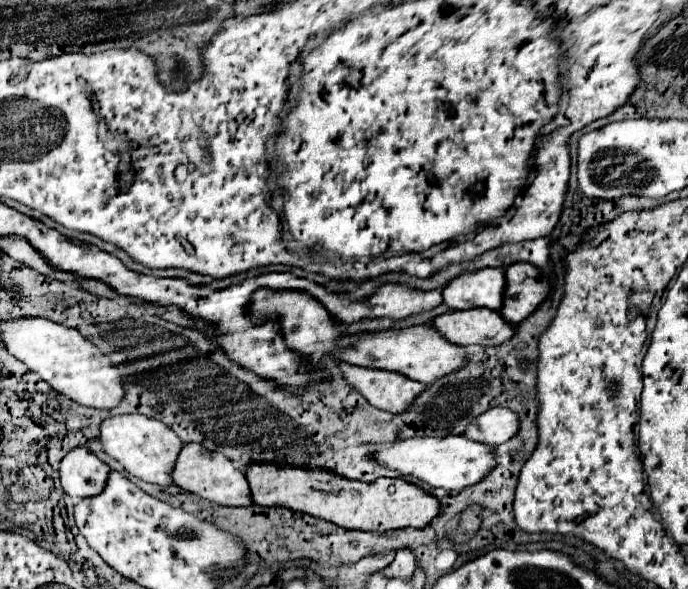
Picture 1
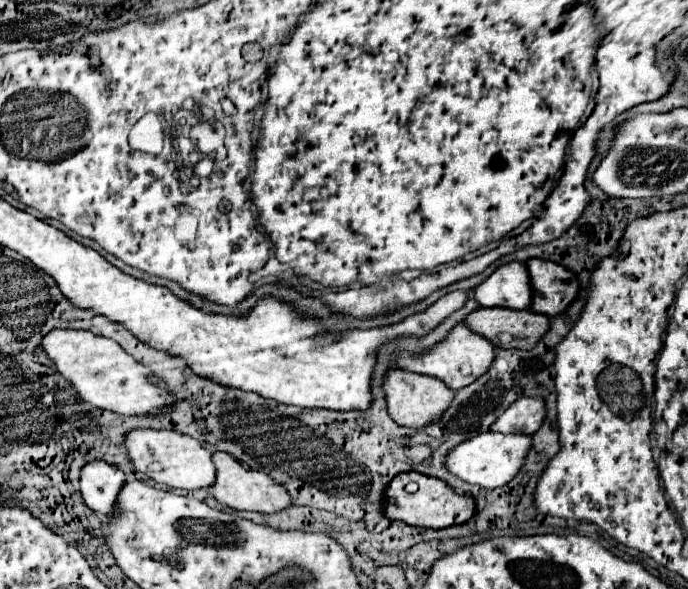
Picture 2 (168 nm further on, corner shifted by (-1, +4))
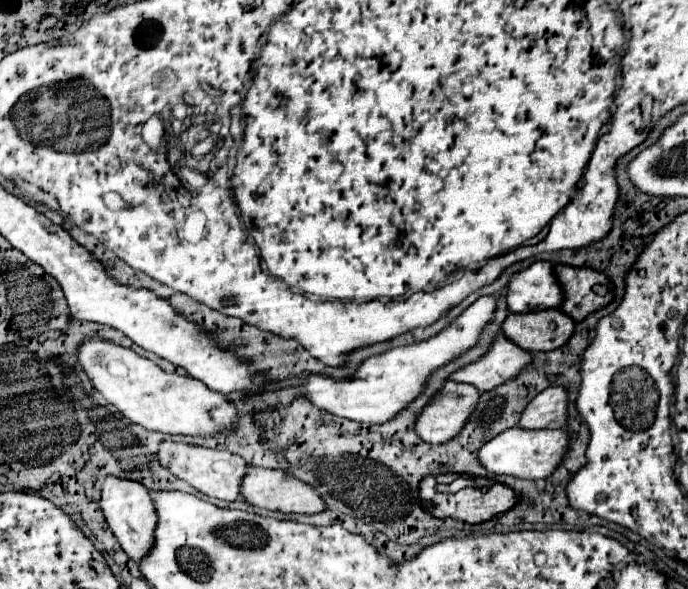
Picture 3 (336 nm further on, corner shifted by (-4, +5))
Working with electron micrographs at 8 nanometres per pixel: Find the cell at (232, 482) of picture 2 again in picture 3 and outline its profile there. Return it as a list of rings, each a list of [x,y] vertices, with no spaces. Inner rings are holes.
[[[251,466],[247,476],[243,478],[241,492],[247,504],[267,508],[267,510],[279,510],[279,512],[299,512],[299,514],[317,514],[327,508],[327,504],[321,500],[321,494],[315,488],[309,488],[309,484],[297,480],[295,476],[289,476],[281,470],[265,470]]]

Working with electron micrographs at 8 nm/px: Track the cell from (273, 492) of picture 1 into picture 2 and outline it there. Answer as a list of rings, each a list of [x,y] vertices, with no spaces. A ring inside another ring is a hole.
[[[400,473],[390,481],[390,485],[384,489],[384,513],[390,519],[400,519],[406,525],[412,527],[430,527],[430,529],[444,529],[450,525],[464,523],[474,513],[474,499],[466,495],[456,495],[444,481],[422,475],[422,473]],[[408,483],[416,483],[416,491],[406,491]]]

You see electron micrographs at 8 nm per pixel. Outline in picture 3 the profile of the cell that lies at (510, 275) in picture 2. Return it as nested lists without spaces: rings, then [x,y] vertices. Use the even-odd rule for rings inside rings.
[[[535,262],[531,268],[515,274],[509,282],[507,304],[515,314],[559,308],[563,290],[555,276],[555,268],[549,262]]]

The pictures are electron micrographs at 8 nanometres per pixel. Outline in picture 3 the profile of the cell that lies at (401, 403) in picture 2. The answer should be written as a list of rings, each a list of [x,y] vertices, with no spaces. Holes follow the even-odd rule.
[[[449,380],[433,404],[421,412],[415,424],[417,434],[429,444],[453,440],[453,436],[459,436],[461,428],[465,428],[465,420],[469,420],[473,408],[477,408],[479,396],[481,392],[471,384]]]

